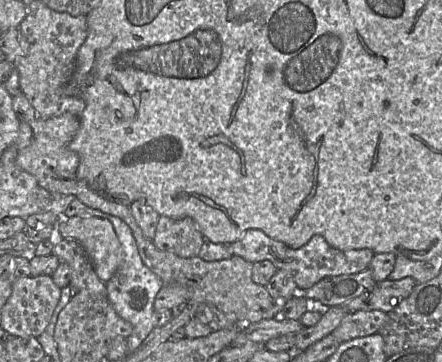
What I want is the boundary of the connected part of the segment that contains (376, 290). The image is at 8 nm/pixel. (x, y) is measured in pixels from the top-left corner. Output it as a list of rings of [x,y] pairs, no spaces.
[[[411,277],[396,281],[386,279],[377,282],[369,292],[348,302],[344,308],[348,313],[380,310],[388,314],[409,297],[416,285],[417,282]]]

